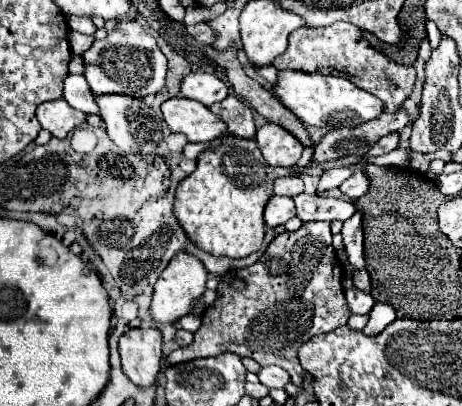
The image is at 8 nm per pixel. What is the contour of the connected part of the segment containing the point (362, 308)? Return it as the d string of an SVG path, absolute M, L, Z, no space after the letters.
M352 288L350 292L346 292L346 300L352 314L368 314L374 306L374 298L366 292L360 292L358 288Z

